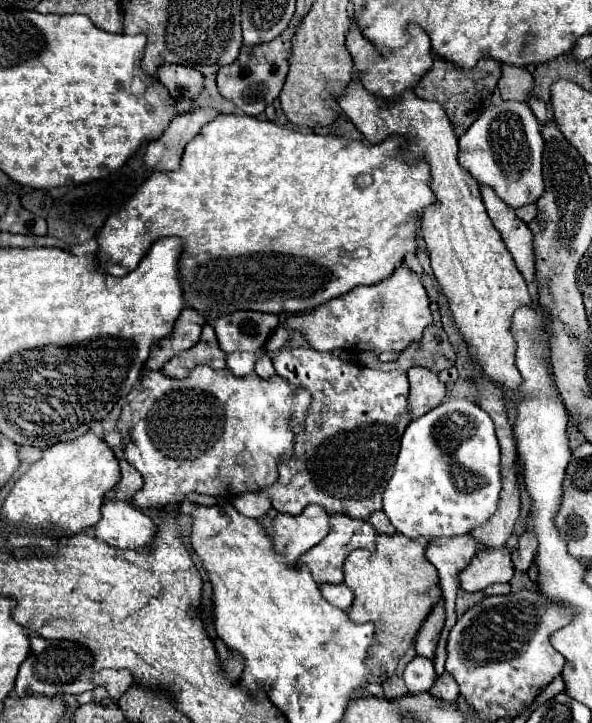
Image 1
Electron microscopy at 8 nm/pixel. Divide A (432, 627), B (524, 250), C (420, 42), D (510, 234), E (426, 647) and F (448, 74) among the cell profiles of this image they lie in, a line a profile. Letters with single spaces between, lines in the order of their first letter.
A E
B D
C
F

